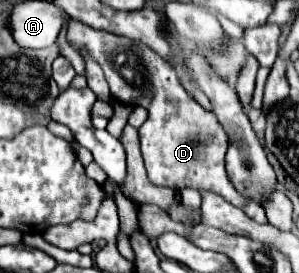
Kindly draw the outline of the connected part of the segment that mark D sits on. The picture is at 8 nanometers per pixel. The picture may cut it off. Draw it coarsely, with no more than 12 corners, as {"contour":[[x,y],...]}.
{"contour":[[69,21],[139,127],[153,185],[265,211],[225,173],[227,135],[141,41]]}

